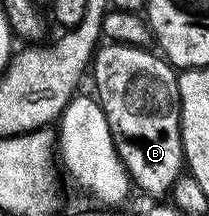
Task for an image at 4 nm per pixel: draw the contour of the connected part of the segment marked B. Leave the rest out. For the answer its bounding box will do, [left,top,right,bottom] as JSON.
[91,41,185,200]

